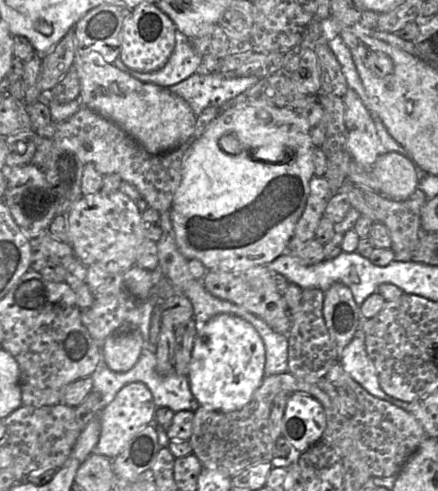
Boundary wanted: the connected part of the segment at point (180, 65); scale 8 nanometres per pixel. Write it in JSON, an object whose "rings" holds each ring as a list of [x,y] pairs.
{"rings":[[[176,32],[176,44],[165,66],[155,72],[142,73],[128,68],[120,58],[114,61],[114,65],[121,71],[134,78],[170,88],[197,73],[203,58],[194,50],[190,39]]]}

